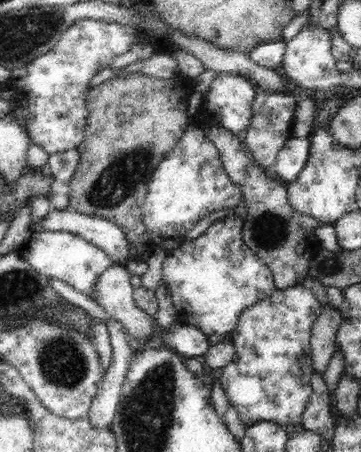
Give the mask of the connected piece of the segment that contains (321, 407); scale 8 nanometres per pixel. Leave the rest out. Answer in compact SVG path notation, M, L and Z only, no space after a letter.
M312 371L310 384L312 394L310 395L307 407L301 418L301 425L305 430L323 433L329 427L333 427L331 418L331 398L329 398L329 389L319 372Z

